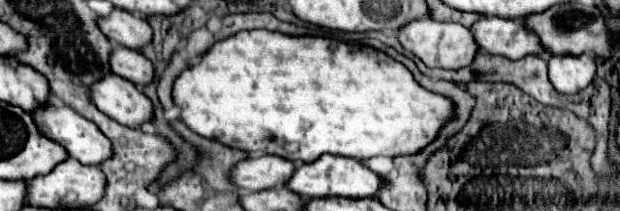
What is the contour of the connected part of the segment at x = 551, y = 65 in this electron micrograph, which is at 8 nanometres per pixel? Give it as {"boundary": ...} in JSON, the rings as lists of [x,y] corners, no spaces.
{"boundary":[[[586,53],[552,55],[548,61],[548,75],[556,91],[564,95],[574,95],[592,83],[596,75],[596,63]]]}

